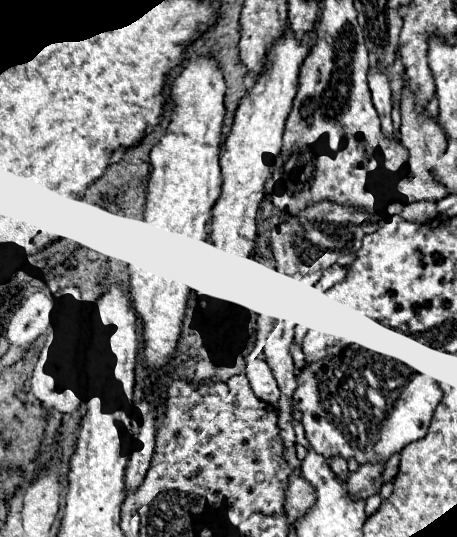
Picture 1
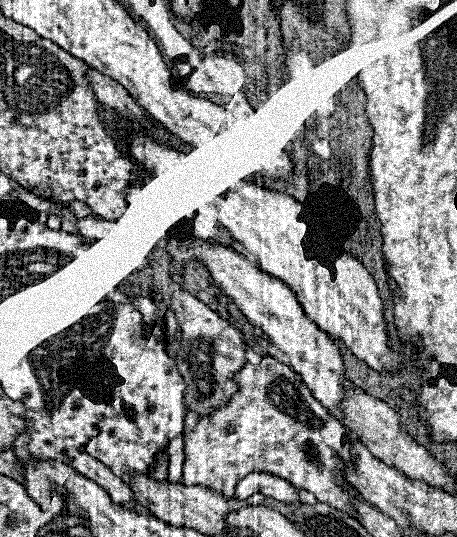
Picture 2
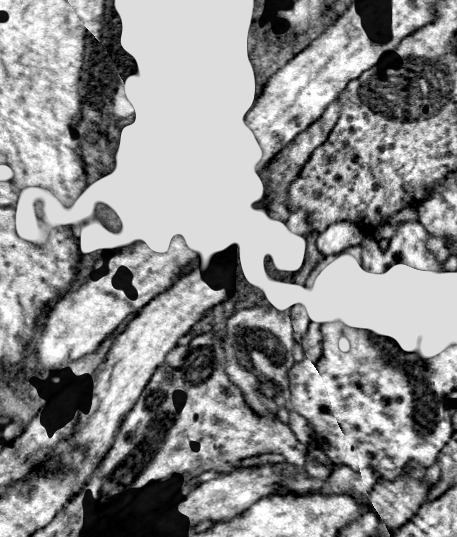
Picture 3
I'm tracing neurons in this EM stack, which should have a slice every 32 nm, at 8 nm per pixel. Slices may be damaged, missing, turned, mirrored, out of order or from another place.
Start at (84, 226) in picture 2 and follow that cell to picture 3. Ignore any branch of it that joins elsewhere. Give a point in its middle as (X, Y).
(334, 239)

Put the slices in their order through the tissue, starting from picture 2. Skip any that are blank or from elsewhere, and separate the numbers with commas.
2, 1, 3

